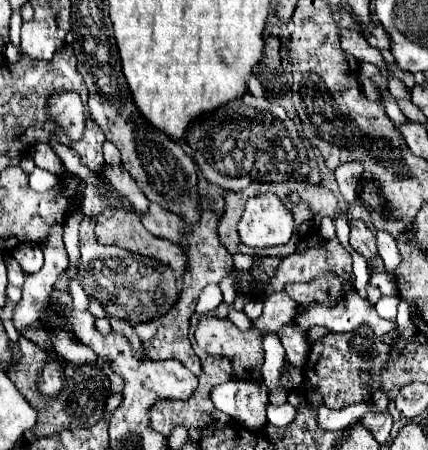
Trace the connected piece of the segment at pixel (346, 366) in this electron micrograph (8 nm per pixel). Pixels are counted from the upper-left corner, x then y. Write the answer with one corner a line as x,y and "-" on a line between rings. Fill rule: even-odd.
363,327
351,330
351,332
329,332
325,338
321,338
319,342
315,342
311,346
311,352
309,352
307,364
303,366
303,372
309,378
309,382
323,394
323,400
325,400
327,408
333,408
333,410
347,408
347,406
363,400
365,396
373,394
381,384
379,382
379,372
389,360
389,348
391,346
377,340
371,328
-
359,370
369,370
371,372
373,388
361,386

